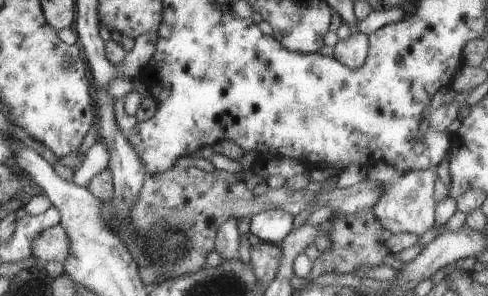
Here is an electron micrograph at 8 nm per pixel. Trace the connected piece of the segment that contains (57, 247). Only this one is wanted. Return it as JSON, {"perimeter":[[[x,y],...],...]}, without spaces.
{"perimeter":[[[58,223],[54,226],[45,228],[32,239],[30,252],[32,258],[42,262],[57,262],[62,264],[68,256],[69,240],[65,234],[63,226]]]}

